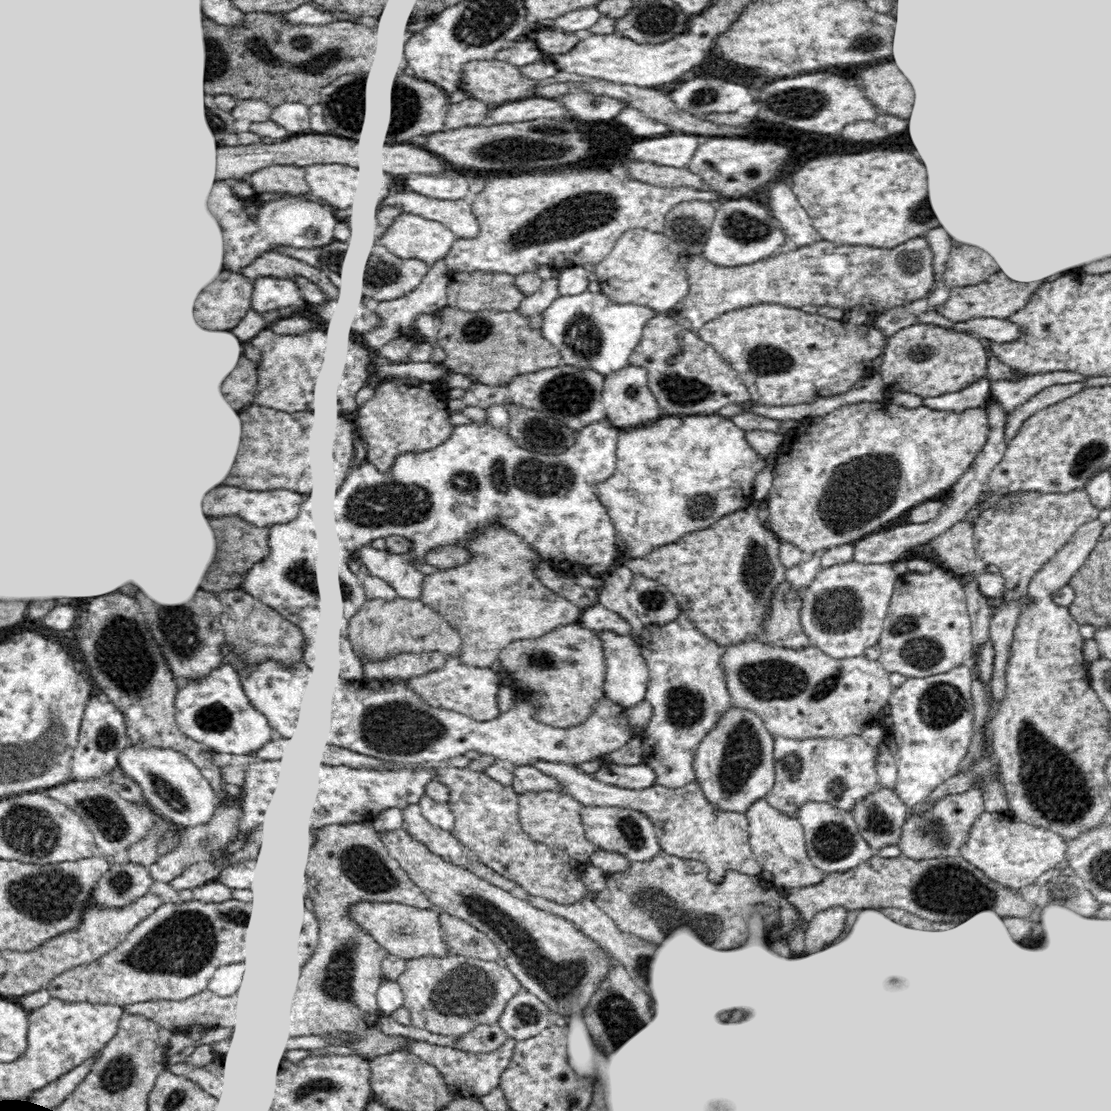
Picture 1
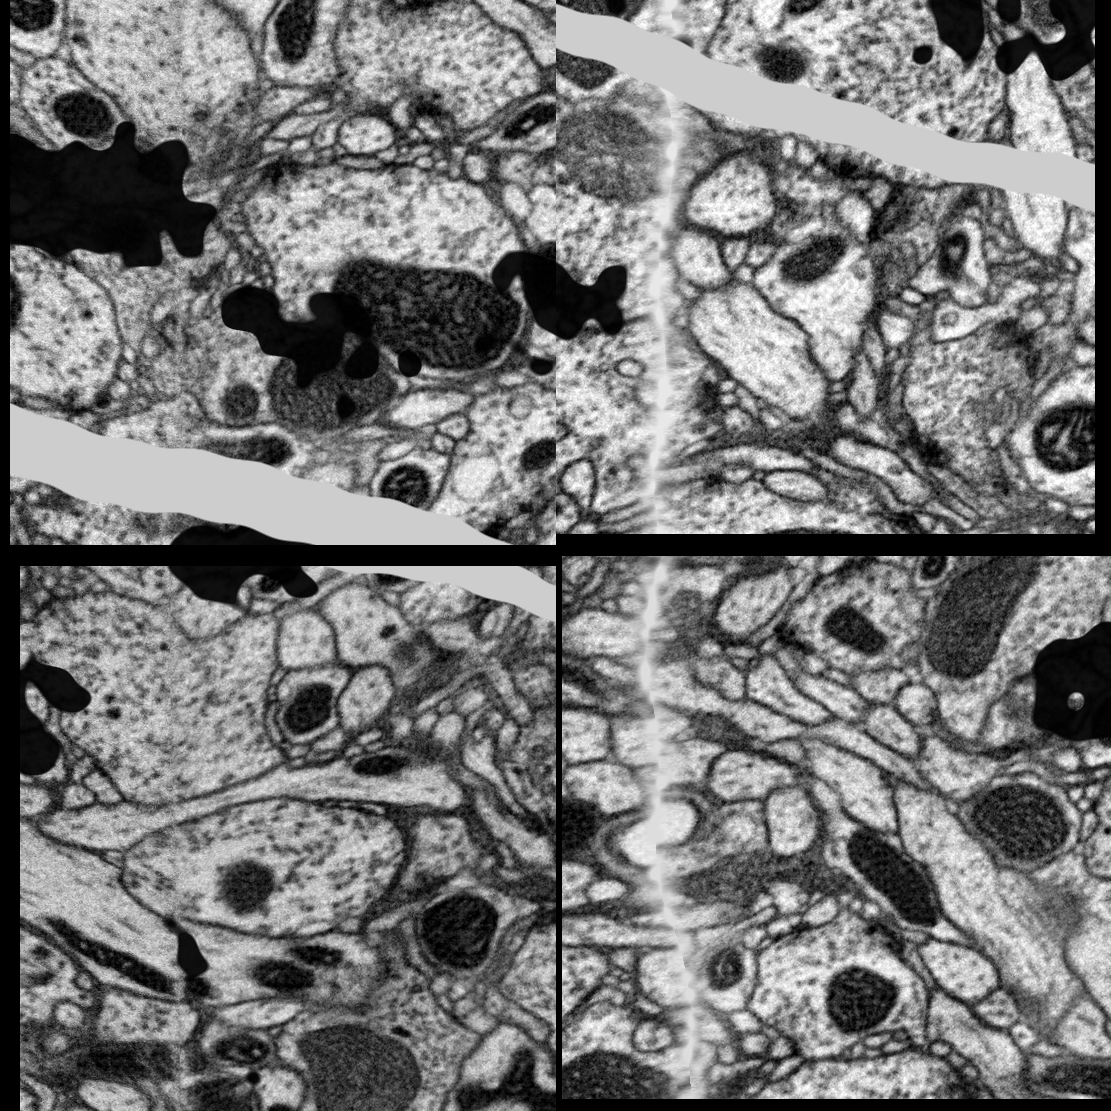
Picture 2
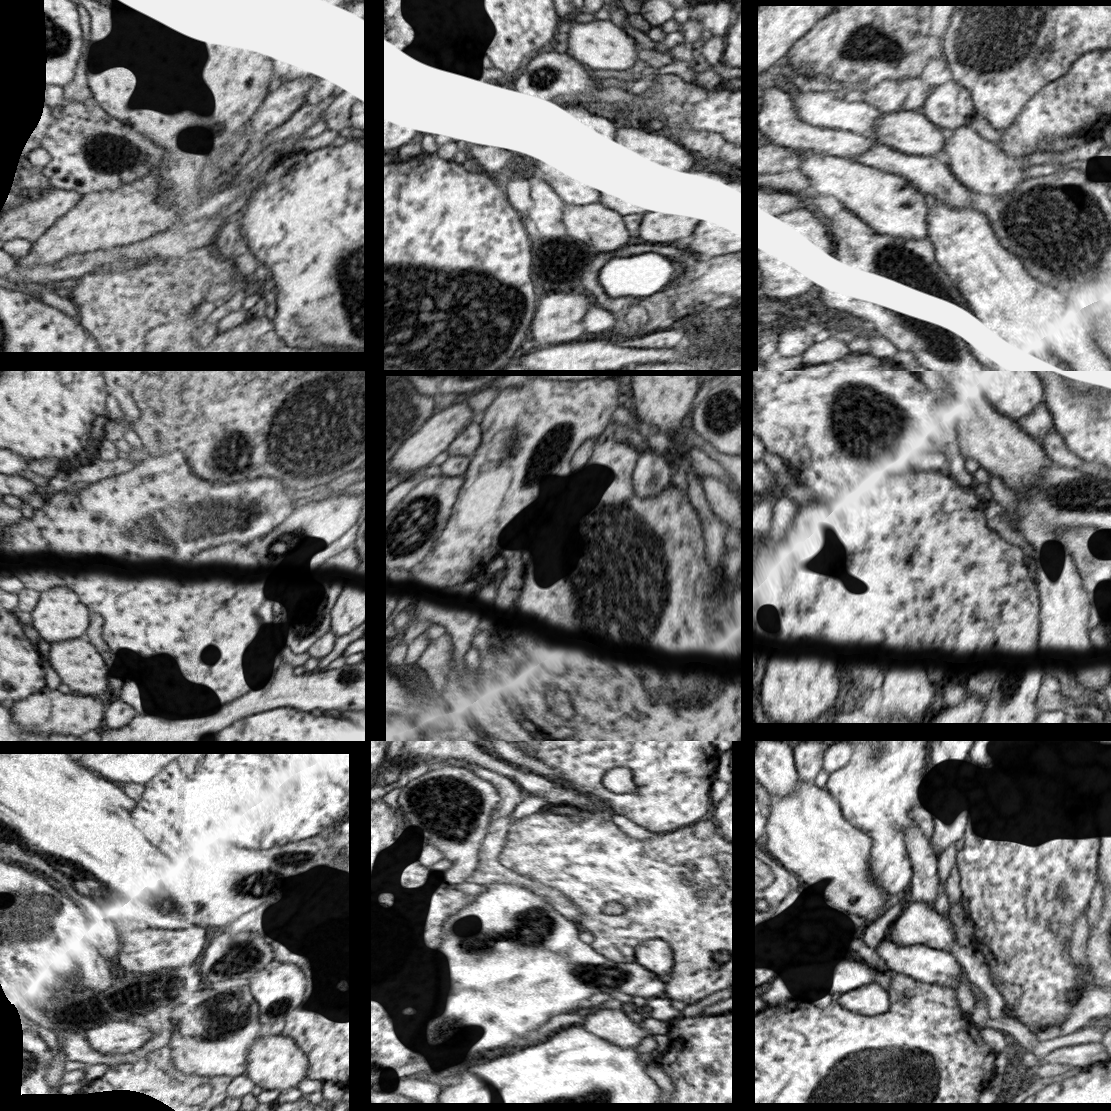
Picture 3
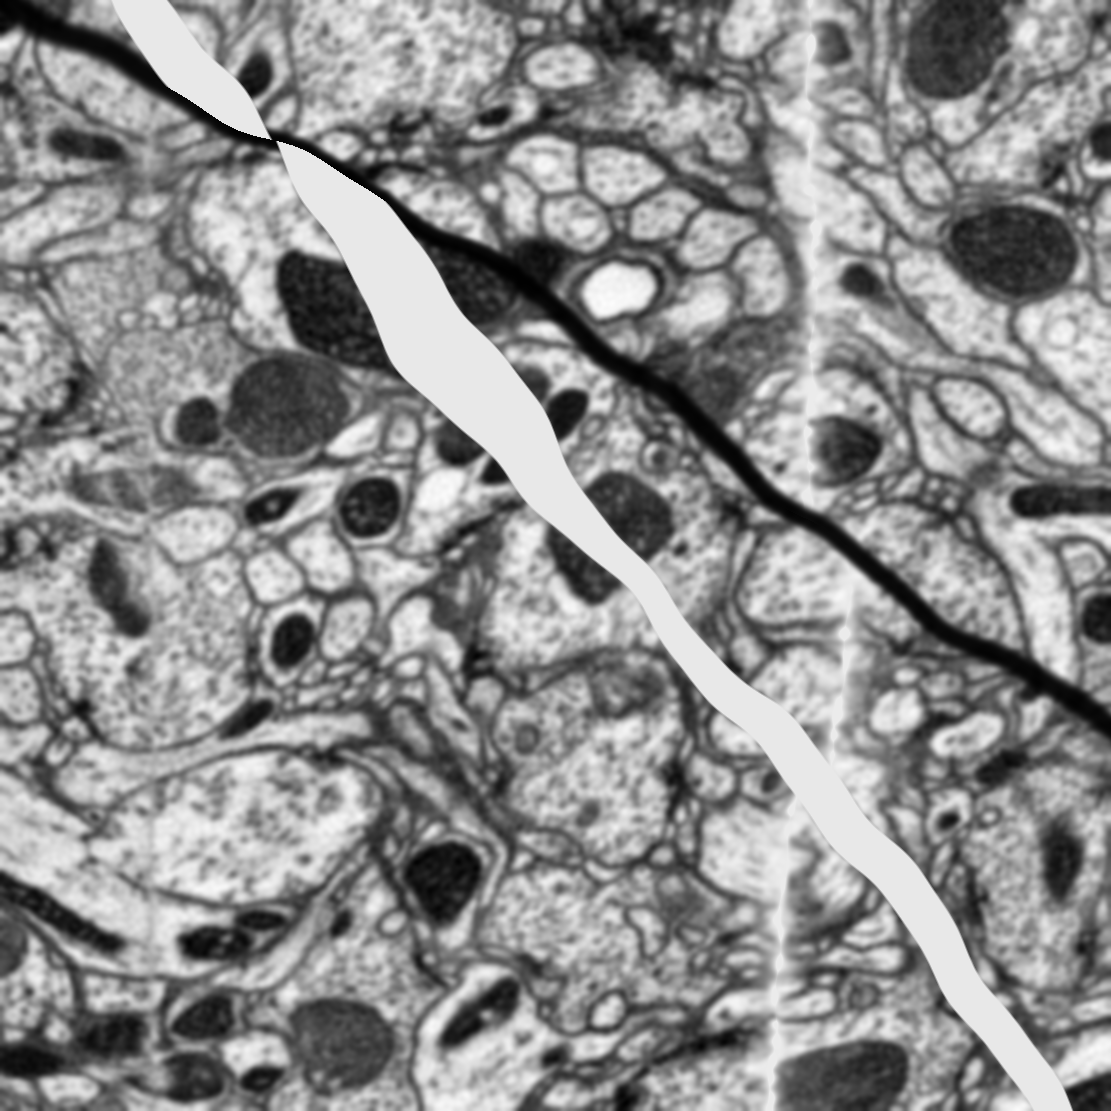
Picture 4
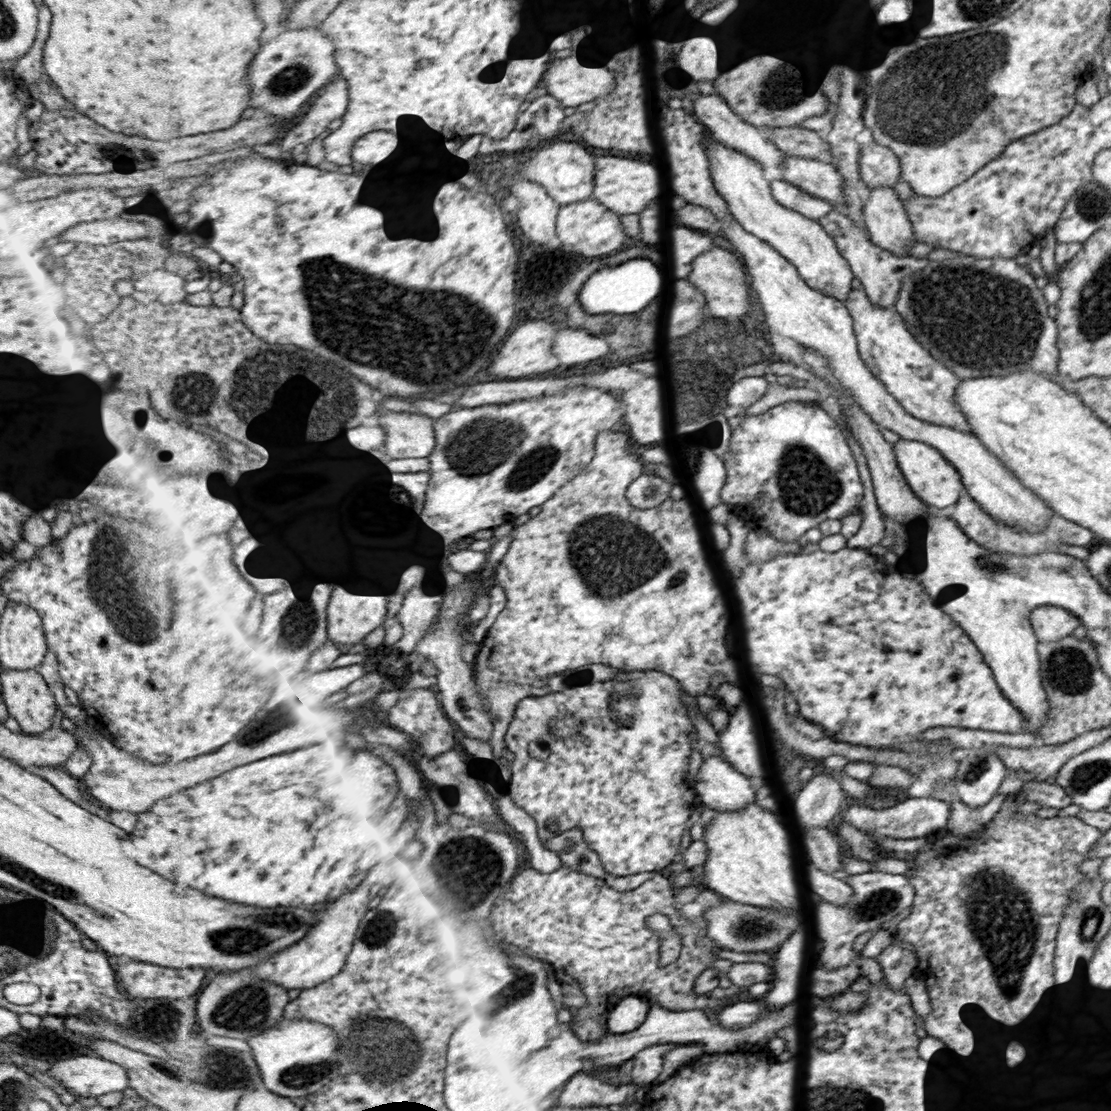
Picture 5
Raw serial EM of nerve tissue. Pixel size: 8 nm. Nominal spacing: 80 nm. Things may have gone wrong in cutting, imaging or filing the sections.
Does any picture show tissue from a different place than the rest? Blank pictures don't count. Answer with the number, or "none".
1

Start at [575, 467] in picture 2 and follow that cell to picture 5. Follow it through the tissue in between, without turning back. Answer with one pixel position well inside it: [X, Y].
[629, 1016]

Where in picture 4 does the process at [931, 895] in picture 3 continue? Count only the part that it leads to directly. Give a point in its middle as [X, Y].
[908, 824]

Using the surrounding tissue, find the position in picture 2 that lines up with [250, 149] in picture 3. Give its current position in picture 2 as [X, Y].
[235, 143]

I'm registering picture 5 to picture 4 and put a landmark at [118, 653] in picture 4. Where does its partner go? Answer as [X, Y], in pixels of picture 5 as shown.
[129, 663]

